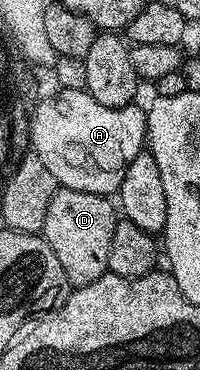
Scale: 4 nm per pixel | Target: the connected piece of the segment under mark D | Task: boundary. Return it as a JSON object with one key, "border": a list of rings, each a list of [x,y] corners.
{"border":[[[61,188],[54,194],[51,204],[47,204],[43,237],[55,252],[55,256],[59,256],[59,264],[70,287],[86,286],[106,277],[111,236],[119,221],[114,203],[112,206],[109,202],[112,201],[103,194],[75,192]]]}

